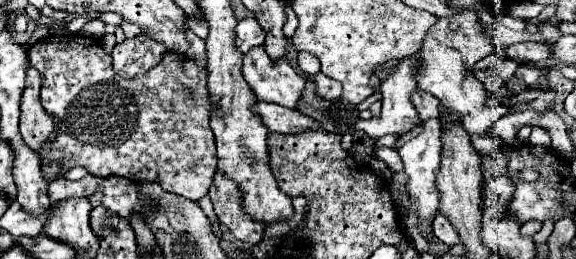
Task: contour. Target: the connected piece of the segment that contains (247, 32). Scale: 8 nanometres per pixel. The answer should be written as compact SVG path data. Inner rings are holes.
M248 16L244 20L238 22L236 26L236 46L238 50L242 50L244 54L252 48L252 46L258 46L258 44L264 44L264 28L258 24L258 20L254 16Z

